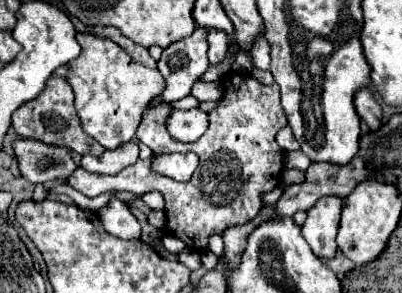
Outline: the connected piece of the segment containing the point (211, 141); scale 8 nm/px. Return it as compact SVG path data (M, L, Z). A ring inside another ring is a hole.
M229 72L221 78L223 96L219 104L209 112L209 128L197 142L175 142L167 130L165 120L173 109L165 102L143 114L137 128L137 138L145 142L153 154L173 152L195 152L199 166L189 182L175 182L173 178L151 172L151 158L139 160L137 164L121 170L115 176L93 174L81 166L71 174L69 184L89 198L97 198L111 190L129 190L135 194L161 192L165 198L165 214L169 230L187 244L187 248L205 248L211 234L223 234L233 224L249 222L263 208L263 196L277 188L285 152L275 142L277 130L287 126L287 114L281 106L279 86L265 86L247 72Z

